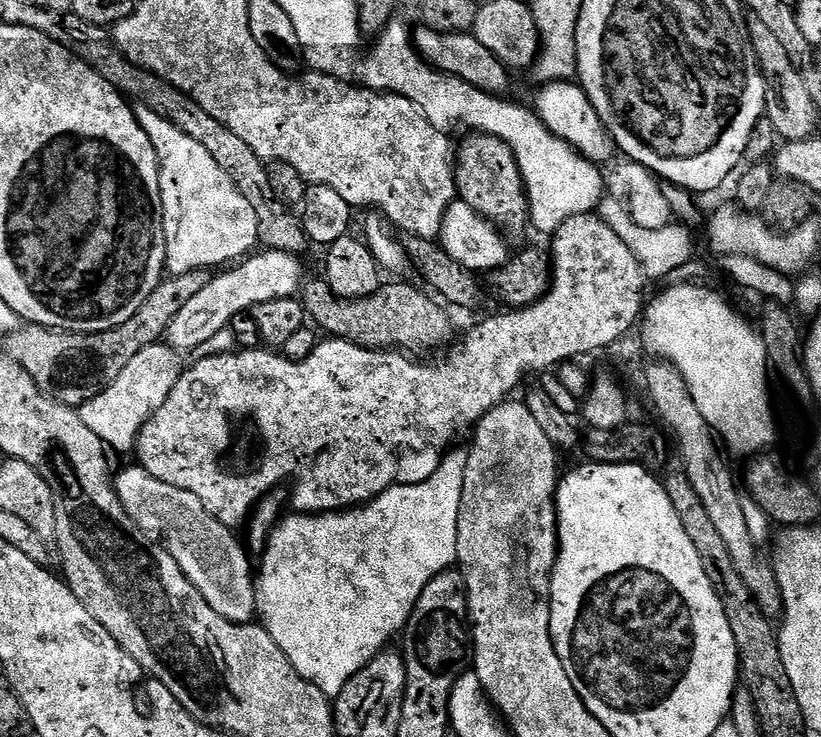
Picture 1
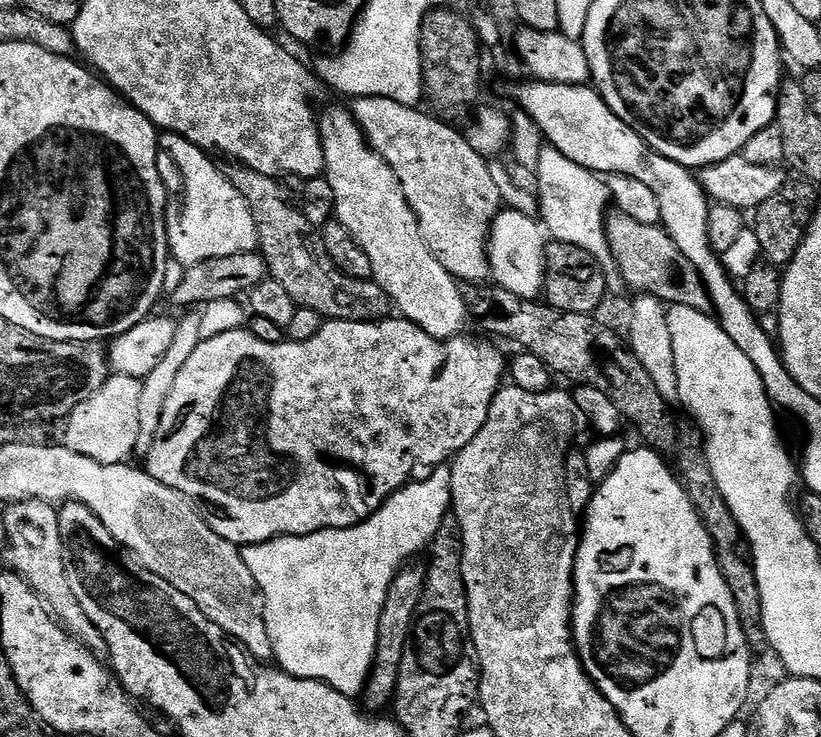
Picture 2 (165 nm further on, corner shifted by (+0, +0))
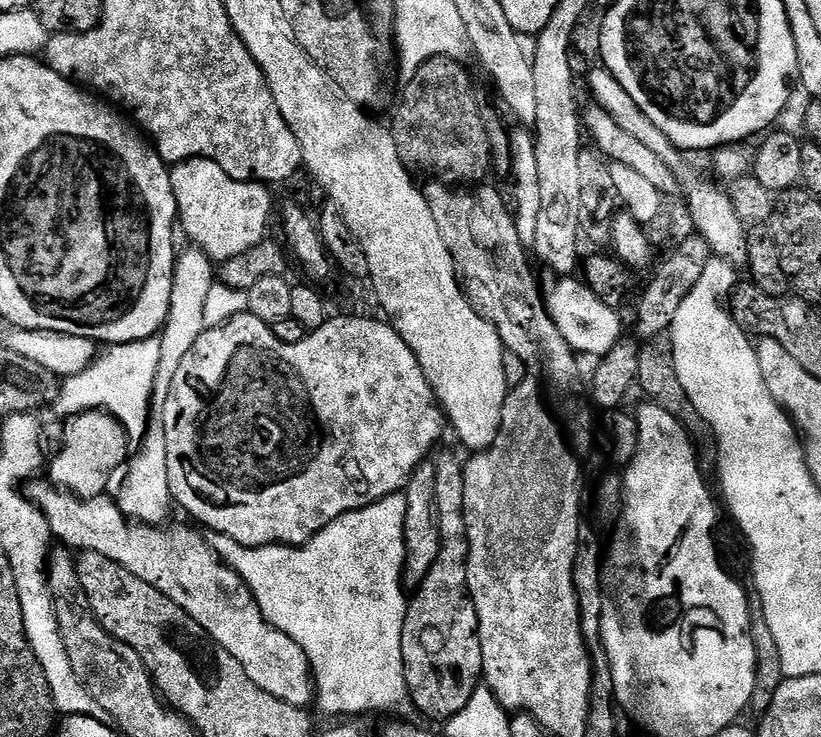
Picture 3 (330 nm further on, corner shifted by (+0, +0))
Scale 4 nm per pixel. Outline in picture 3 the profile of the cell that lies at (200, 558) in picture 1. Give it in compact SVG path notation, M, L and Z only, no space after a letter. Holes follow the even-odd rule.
M33 479L27 485L26 495L44 513L53 537L61 545L102 554L142 578L142 582L154 586L154 590L166 594L170 602L186 610L186 614L206 630L211 640L232 655L258 690L274 694L278 702L290 702L290 706L303 709L317 699L314 673L302 646L268 623L248 583L221 560L211 543L195 532L195 527L138 524L120 513L115 499L81 500L53 486L47 479L40 479Z

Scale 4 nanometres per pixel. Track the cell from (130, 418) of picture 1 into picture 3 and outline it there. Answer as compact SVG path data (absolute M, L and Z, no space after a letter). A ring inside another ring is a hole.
M103 410L80 412L77 416L67 417L63 424L64 445L61 446L60 453L50 460L51 483L63 491L79 496L81 500L103 497L108 492L112 475L129 459L128 433L113 416Z

